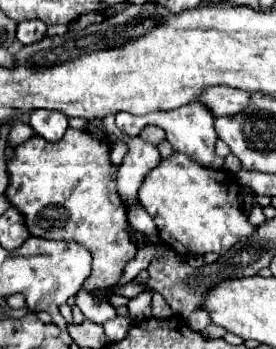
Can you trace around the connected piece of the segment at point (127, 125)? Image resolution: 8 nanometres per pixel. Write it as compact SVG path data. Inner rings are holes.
M188 103L180 109L172 109L172 111L152 111L146 115L130 115L130 113L118 113L116 115L116 125L118 129L122 129L128 135L138 135L142 127L146 125L158 125L166 131L166 139L170 141L174 151L182 151L188 153L190 157L194 157L200 165L204 167L212 167L212 169L222 169L222 159L214 153L214 145L216 145L216 131L214 131L214 115L204 109L200 103Z

